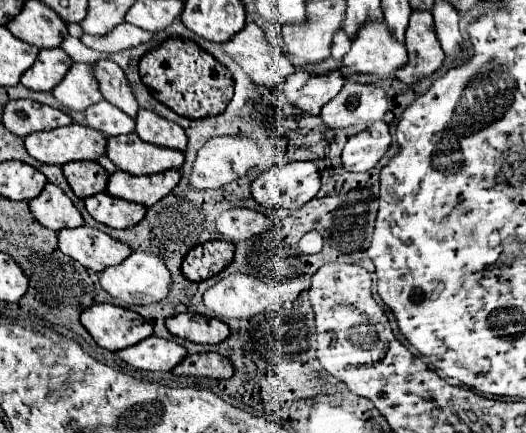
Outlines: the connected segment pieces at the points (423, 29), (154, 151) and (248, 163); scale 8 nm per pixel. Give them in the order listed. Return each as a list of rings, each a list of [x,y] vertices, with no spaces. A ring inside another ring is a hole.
[[[412,13],[410,25],[406,29],[406,49],[408,63],[396,73],[402,83],[414,85],[442,67],[446,55],[440,47],[440,41],[436,39],[432,13]]]
[[[136,133],[108,137],[106,155],[120,171],[130,175],[154,175],[168,169],[178,169],[184,161],[184,153],[150,145]]]
[[[234,135],[214,137],[198,151],[192,173],[190,173],[190,185],[200,191],[224,187],[224,185],[236,181],[238,177],[246,175],[246,171],[260,161],[260,155],[262,153],[260,153],[258,145],[248,137],[234,137]]]

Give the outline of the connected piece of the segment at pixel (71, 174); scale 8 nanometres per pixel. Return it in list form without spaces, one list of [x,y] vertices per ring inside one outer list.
[[[74,161],[66,163],[62,169],[74,195],[80,199],[102,193],[110,177],[110,173],[104,167],[100,167],[96,161]]]

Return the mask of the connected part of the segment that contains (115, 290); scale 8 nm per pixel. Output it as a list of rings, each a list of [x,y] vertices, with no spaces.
[[[136,251],[130,257],[126,257],[120,265],[104,269],[100,273],[100,285],[106,293],[110,293],[114,299],[126,305],[150,305],[150,303],[158,303],[168,295],[170,271],[166,269],[166,265],[162,265],[160,257],[154,257],[152,253]]]

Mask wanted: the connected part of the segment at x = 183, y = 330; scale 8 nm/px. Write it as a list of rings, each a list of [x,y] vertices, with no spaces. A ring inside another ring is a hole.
[[[180,313],[166,319],[166,329],[176,337],[194,343],[222,343],[230,335],[228,325],[220,319],[208,319],[194,313]]]

